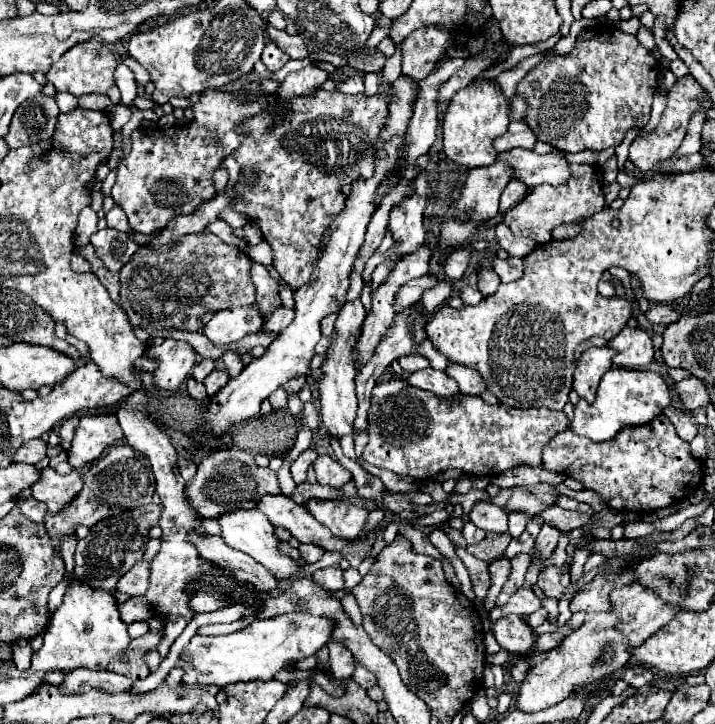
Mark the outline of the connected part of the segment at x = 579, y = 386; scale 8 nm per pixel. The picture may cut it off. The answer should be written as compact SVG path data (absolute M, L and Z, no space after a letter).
M588 348L582 358L576 360L574 370L574 390L580 398L586 398L590 404L594 402L596 388L600 378L612 368L612 348Z

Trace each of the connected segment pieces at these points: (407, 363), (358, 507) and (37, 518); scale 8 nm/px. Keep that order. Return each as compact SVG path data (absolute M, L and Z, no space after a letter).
M408 354L408 356L404 356L404 358L398 358L398 364L400 364L402 370L408 372L408 374L418 372L418 370L430 366L430 362L428 362L424 356L420 356L420 354Z
M308 500L306 510L340 538L360 536L368 516L368 510L362 504L352 504L346 500Z
M16 496L14 498L16 500L16 504L20 506L20 510L22 510L22 514L26 516L26 518L32 518L34 522L44 522L44 514L46 514L46 506L42 504L42 502L38 502L36 498L22 498L22 496Z

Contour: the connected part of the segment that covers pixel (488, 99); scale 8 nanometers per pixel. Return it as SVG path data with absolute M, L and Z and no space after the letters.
M476 80L470 86L458 90L452 100L448 102L446 114L442 118L442 132L444 132L444 154L466 168L490 166L496 162L496 150L492 146L494 138L504 134L508 128L508 104L496 80Z

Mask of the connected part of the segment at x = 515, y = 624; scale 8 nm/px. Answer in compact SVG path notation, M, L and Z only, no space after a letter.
M508 614L492 624L492 632L502 650L520 656L528 654L534 648L534 632L532 628L516 614Z

